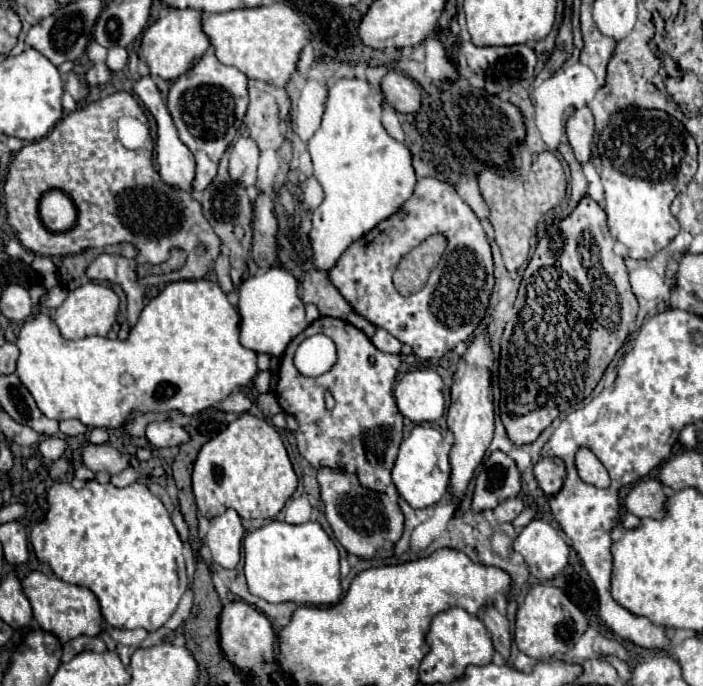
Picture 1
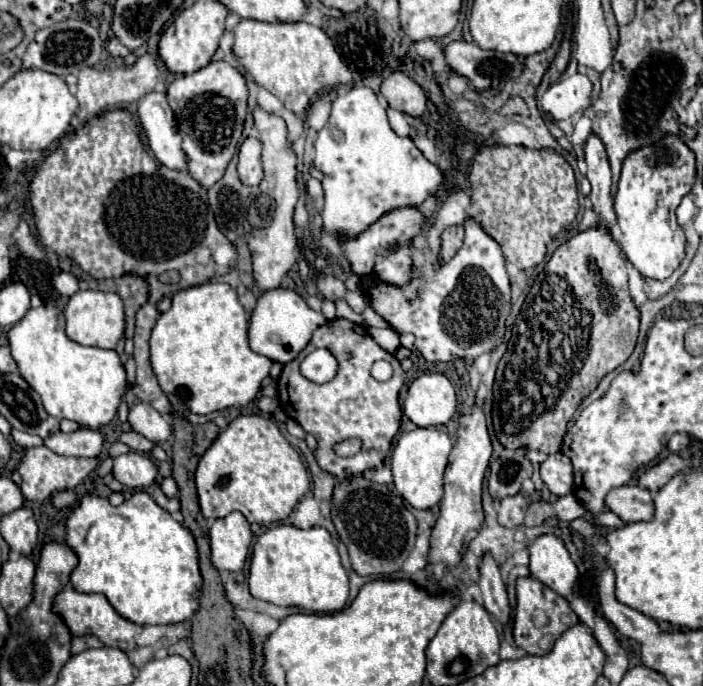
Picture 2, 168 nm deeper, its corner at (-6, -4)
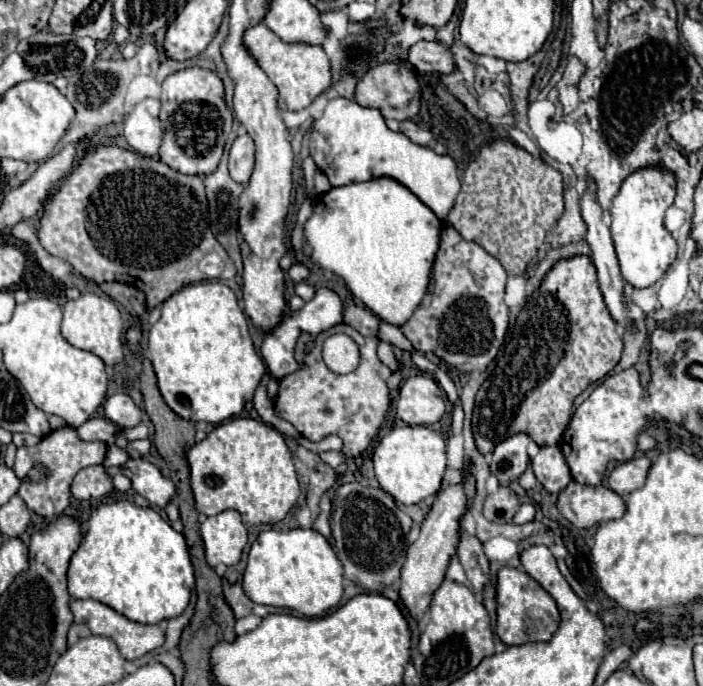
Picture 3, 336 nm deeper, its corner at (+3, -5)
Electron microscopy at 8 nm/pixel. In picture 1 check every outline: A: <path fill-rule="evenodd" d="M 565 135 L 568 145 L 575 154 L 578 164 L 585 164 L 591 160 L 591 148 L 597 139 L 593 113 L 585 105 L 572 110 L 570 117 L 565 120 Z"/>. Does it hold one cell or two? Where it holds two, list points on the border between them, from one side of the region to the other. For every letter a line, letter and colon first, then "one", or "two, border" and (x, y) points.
A: one

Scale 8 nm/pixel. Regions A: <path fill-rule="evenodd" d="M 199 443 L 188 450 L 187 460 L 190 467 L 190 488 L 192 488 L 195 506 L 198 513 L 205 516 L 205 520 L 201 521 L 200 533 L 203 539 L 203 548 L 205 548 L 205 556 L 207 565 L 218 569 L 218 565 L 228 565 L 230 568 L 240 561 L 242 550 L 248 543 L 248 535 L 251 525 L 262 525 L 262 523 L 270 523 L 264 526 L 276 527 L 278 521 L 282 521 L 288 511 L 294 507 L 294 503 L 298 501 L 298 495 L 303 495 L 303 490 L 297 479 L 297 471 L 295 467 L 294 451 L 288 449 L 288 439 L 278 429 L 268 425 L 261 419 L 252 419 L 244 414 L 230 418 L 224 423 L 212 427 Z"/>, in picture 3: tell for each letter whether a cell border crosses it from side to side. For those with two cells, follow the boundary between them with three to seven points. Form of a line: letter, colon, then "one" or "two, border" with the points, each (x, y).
A: two, border (205, 516), (232, 508), (248, 527)

